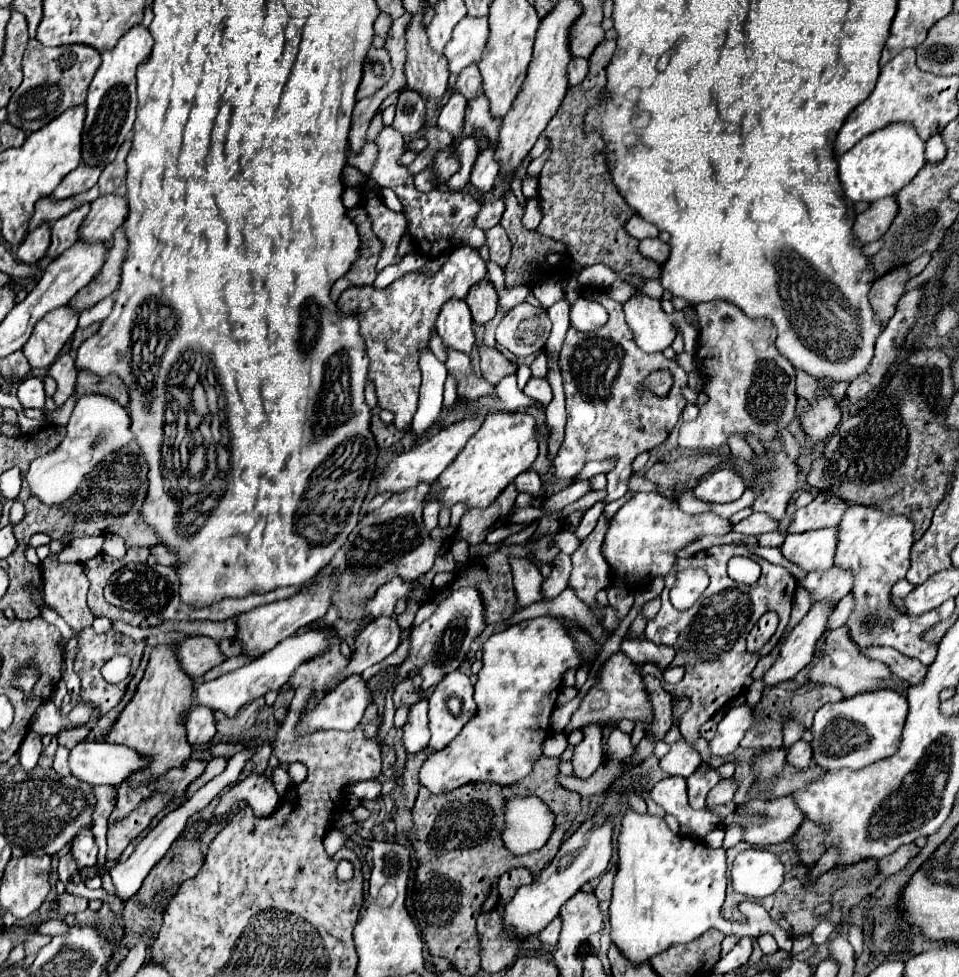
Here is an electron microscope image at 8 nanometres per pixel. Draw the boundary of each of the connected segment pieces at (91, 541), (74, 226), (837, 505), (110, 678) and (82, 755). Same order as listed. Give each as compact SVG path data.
M91 536L91 538L79 538L67 544L61 552L57 552L57 560L75 560L77 564L83 564L91 556L97 556L103 548L103 536Z
M83 204L83 208L75 208L75 212L69 212L51 226L51 246L47 250L49 258L61 256L67 248L75 244L77 230L87 214L89 214L89 204Z
M819 492L809 506L799 508L795 512L793 522L787 530L805 532L805 530L815 530L825 526L837 526L839 520L843 518L843 512L847 512L847 508L851 508L847 500L839 500L837 496L827 496L827 492Z
M117 655L101 668L101 674L103 678L107 678L108 683L118 683L129 674L130 668L130 659L125 655Z
M79 742L69 750L71 774L89 784L121 784L143 766L147 766L147 760L127 746Z

